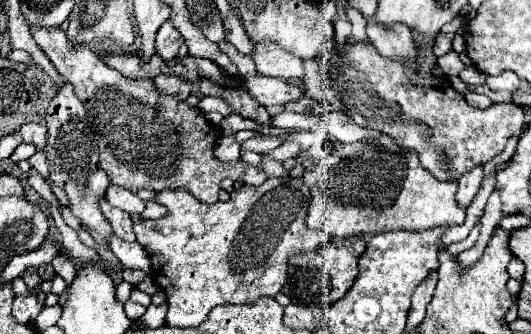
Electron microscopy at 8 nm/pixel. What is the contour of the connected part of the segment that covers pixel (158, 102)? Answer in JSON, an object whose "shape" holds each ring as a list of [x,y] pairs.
{"shape":[[[32,28],[32,36],[84,102],[98,138],[100,166],[108,172],[112,184],[124,186],[130,192],[138,192],[140,188],[152,192],[184,188],[200,202],[214,204],[224,178],[252,186],[268,178],[262,170],[244,160],[220,162],[214,156],[220,130],[206,120],[200,108],[190,108],[186,102],[156,92],[152,80],[130,80],[122,76],[86,46],[72,48],[66,40],[66,32],[60,28]]]}

